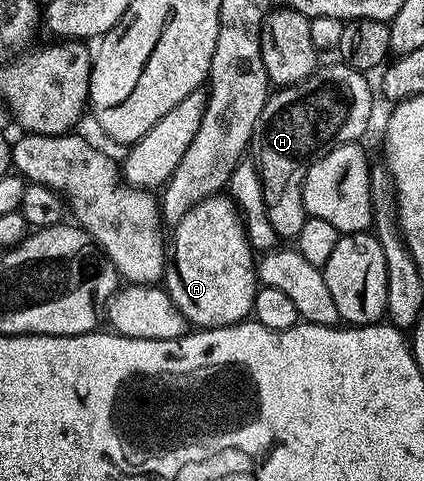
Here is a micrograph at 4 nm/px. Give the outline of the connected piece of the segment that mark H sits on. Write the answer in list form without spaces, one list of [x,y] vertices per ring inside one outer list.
[[[335,61],[329,67],[321,66],[315,73],[308,79],[303,79],[300,83],[295,83],[289,87],[282,87],[273,90],[269,94],[266,105],[262,109],[262,113],[256,119],[256,134],[253,135],[250,144],[251,150],[256,150],[256,156],[254,156],[254,162],[256,164],[256,172],[260,175],[262,181],[262,193],[264,194],[264,200],[266,201],[266,217],[270,217],[270,225],[274,225],[274,233],[281,240],[292,241],[295,240],[298,233],[302,233],[302,225],[310,218],[308,210],[304,208],[304,178],[306,173],[310,169],[310,165],[314,165],[314,161],[318,161],[326,153],[330,153],[330,149],[334,149],[338,145],[346,145],[347,143],[354,143],[363,140],[365,137],[364,130],[368,127],[368,122],[372,119],[372,91],[374,95],[374,87],[367,83],[365,72],[355,71],[352,67],[349,67],[347,63],[343,61]]]

